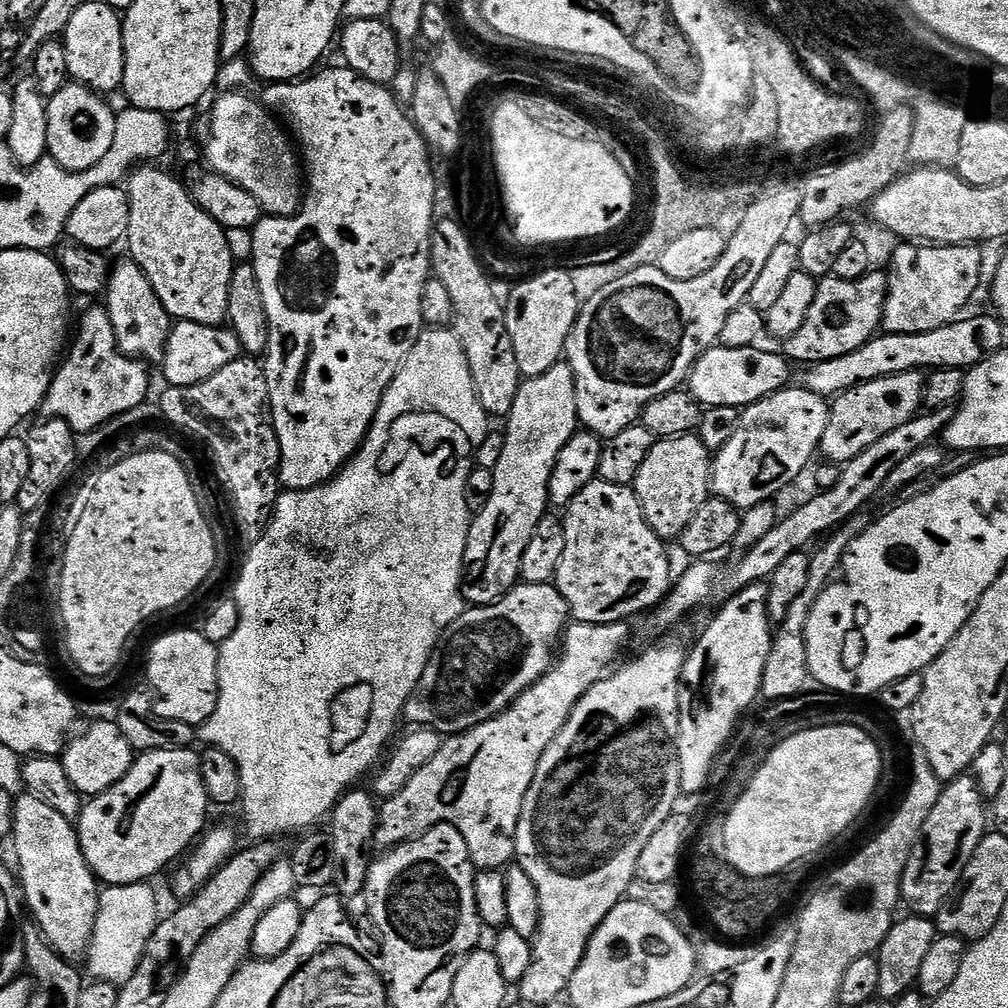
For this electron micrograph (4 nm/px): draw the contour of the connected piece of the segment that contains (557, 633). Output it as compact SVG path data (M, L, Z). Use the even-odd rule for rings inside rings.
M521 582L511 588L497 604L469 607L440 637L440 643L433 650L414 694L410 694L406 702L403 719L409 720L412 726L433 728L447 738L469 732L482 722L501 716L526 689L533 688L548 673L569 623L568 603L555 583Z

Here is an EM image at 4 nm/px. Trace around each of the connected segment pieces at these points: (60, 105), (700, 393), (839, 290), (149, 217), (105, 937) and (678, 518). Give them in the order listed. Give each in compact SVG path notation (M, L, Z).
M69 82L48 100L48 156L68 172L85 172L90 166L98 166L114 146L117 113L104 100L107 99L101 93L75 82Z
M713 346L701 354L692 368L692 375L686 381L687 391L691 392L704 408L730 406L745 409L749 404L772 396L789 387L793 365L779 351L763 352L763 347L725 348Z
M880 270L867 272L855 281L834 275L824 277L817 283L814 306L810 306L810 314L806 314L802 330L783 341L783 355L797 365L811 366L821 364L824 360L842 358L866 346L866 342L881 331L887 297L888 277Z
M144 164L137 167L130 175L126 182L126 191L128 201L131 202L130 226L126 237L126 244L130 246L129 255L140 266L143 272L150 278L151 285L154 286L155 293L158 294L159 301L166 308L168 315L175 321L196 321L199 325L214 325L219 327L226 319L229 306L229 284L232 281L233 270L236 265L236 258L233 258L228 242L229 235L220 224L214 222L205 211L194 203L193 198L188 193L187 187L180 183L170 174L164 172L160 167L154 164Z
M146 882L119 884L109 885L101 891L94 934L84 960L89 972L87 975L92 980L119 986L128 982L138 968L146 943L160 921L158 900L152 886Z
M699 435L657 439L656 445L642 462L634 485L636 497L644 511L646 522L654 534L665 542L675 541L686 530L688 523L702 510L712 492L713 457L706 450Z

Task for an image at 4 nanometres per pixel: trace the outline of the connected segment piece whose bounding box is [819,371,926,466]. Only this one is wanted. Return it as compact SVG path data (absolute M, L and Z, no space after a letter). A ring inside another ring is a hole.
M923 371L878 378L874 382L859 384L848 392L841 392L831 401L819 455L830 464L849 464L862 454L862 450L874 446L878 438L886 438L890 430L898 430L898 426L910 422L921 411L925 400L926 376Z

